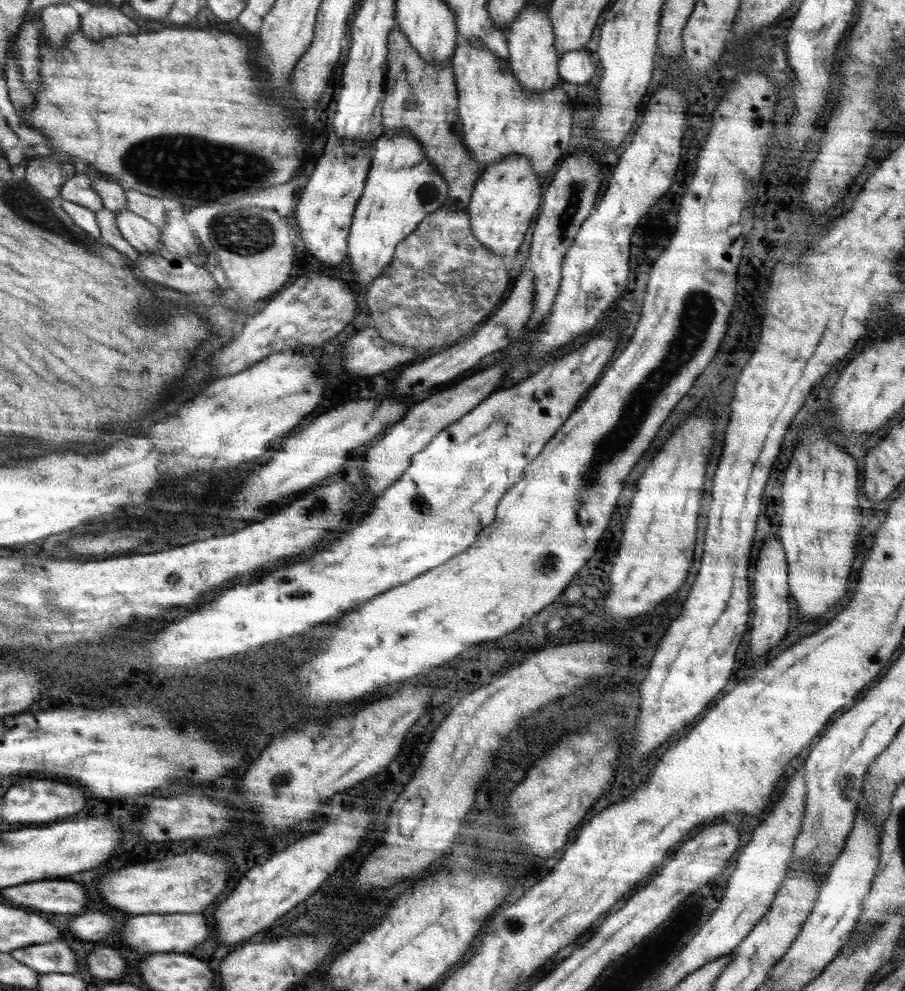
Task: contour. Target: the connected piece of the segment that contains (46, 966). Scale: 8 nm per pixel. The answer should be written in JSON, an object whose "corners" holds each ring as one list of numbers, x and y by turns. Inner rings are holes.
{"corners":[[66,941,32,944,26,948,18,948,9,952,16,960,44,973,78,974,82,964,78,954]]}

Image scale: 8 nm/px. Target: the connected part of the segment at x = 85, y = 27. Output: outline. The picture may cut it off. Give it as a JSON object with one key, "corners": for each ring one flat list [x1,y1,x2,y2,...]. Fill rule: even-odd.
{"corners":[[91,4,88,12,80,17,80,22,84,35,97,41,110,35,135,35,140,30,138,22,126,17,120,9,106,4]]}

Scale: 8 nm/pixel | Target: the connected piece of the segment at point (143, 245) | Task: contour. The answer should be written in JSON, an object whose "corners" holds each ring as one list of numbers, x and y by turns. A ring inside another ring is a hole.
{"corners":[[127,208,114,213,124,240,127,240,139,253,156,253,156,250,160,249,162,246,160,228]]}

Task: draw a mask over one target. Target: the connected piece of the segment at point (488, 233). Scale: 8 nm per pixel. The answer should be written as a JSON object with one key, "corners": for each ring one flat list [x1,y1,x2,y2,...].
{"corners":[[510,155,504,159,499,164,485,168,474,185,466,212,476,240,506,260,510,268,510,261,518,254,518,248,537,215,542,178,529,167,526,156]]}

